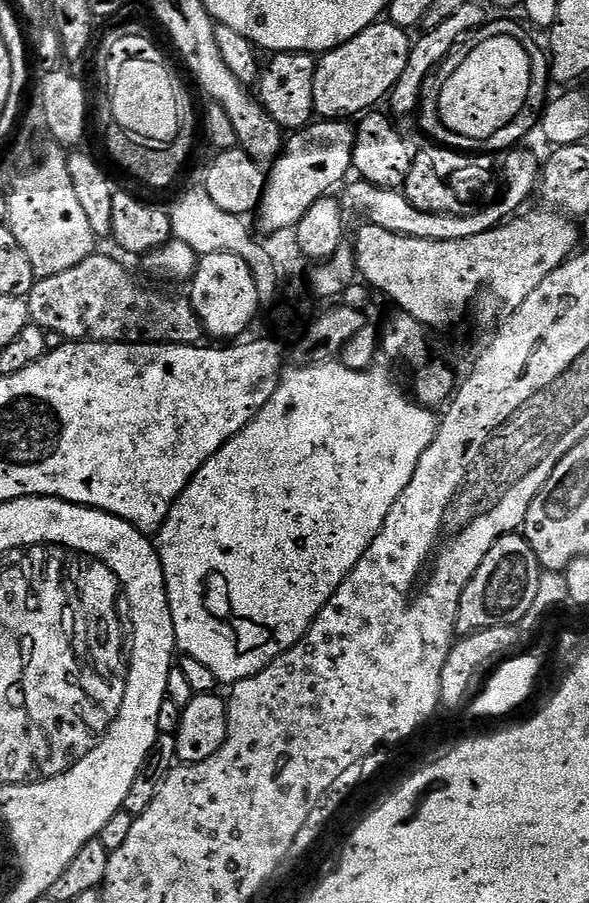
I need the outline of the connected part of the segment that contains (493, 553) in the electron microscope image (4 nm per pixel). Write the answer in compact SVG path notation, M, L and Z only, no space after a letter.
M523 535L502 536L482 558L478 570L462 590L456 615L457 633L477 632L490 626L519 625L526 610L534 602L542 569L536 563L534 550L525 542Z

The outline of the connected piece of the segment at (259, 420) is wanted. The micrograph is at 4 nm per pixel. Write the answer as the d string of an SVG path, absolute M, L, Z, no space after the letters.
M325 362L323 364L312 364L309 368L297 368L292 366L289 367L289 369L289 372L287 369L287 371L279 377L274 394L268 399L266 406L257 412L254 419L249 422L237 436L227 440L227 442L196 471L194 478L185 486L184 493L177 498L172 509L169 510L167 518L164 519L163 524L160 525L158 529L158 535L160 535L160 537L155 537L154 540L156 551L160 554L160 565L162 566L162 574L164 575L164 585L166 586L166 594L168 595L168 605L170 606L170 614L172 615L174 634L176 635L176 647L183 655L195 658L197 662L202 662L202 666L206 666L206 670L210 670L210 674L214 674L216 681L221 685L225 684L225 686L237 684L240 680L245 680L254 674L258 674L271 660L278 658L287 648L294 647L295 644L307 634L314 617L322 610L322 606L326 606L328 599L336 593L337 586L352 573L352 569L355 568L356 563L362 558L362 554L370 546L372 539L382 530L382 526L386 522L386 514L390 514L390 506L394 506L394 502L400 497L402 490L406 490L410 478L414 476L418 458L422 456L426 450L426 446L430 446L430 442L436 437L438 431L437 413L431 408L421 408L419 404L413 402L407 395L404 397L403 394L392 385L391 378L380 369L380 366L373 367L371 371L355 372L339 362Z

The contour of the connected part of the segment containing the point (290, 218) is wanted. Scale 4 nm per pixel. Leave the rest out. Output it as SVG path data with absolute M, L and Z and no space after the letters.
M343 119L324 120L323 122L313 122L306 128L302 128L291 133L292 136L283 141L279 156L271 161L266 172L264 189L258 207L258 217L260 216L260 228L264 232L284 232L295 229L299 220L314 202L318 202L323 196L329 195L333 190L339 189L345 183L344 175L352 172L352 146L354 144L355 133L351 127L347 128Z

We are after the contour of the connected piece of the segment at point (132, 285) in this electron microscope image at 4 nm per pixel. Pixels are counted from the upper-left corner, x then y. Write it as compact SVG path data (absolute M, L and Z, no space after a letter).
M93 254L88 256L82 262L78 262L78 266L70 266L70 270L66 270L62 274L54 274L45 280L37 279L26 297L26 307L28 310L28 319L31 323L38 325L44 329L45 333L56 336L64 336L68 342L91 342L94 344L195 344L201 343L200 339L205 339L206 333L200 326L200 319L192 312L191 303L187 299L175 300L172 296L163 296L160 292L151 292L148 288L143 288L118 261L112 256L99 256Z

